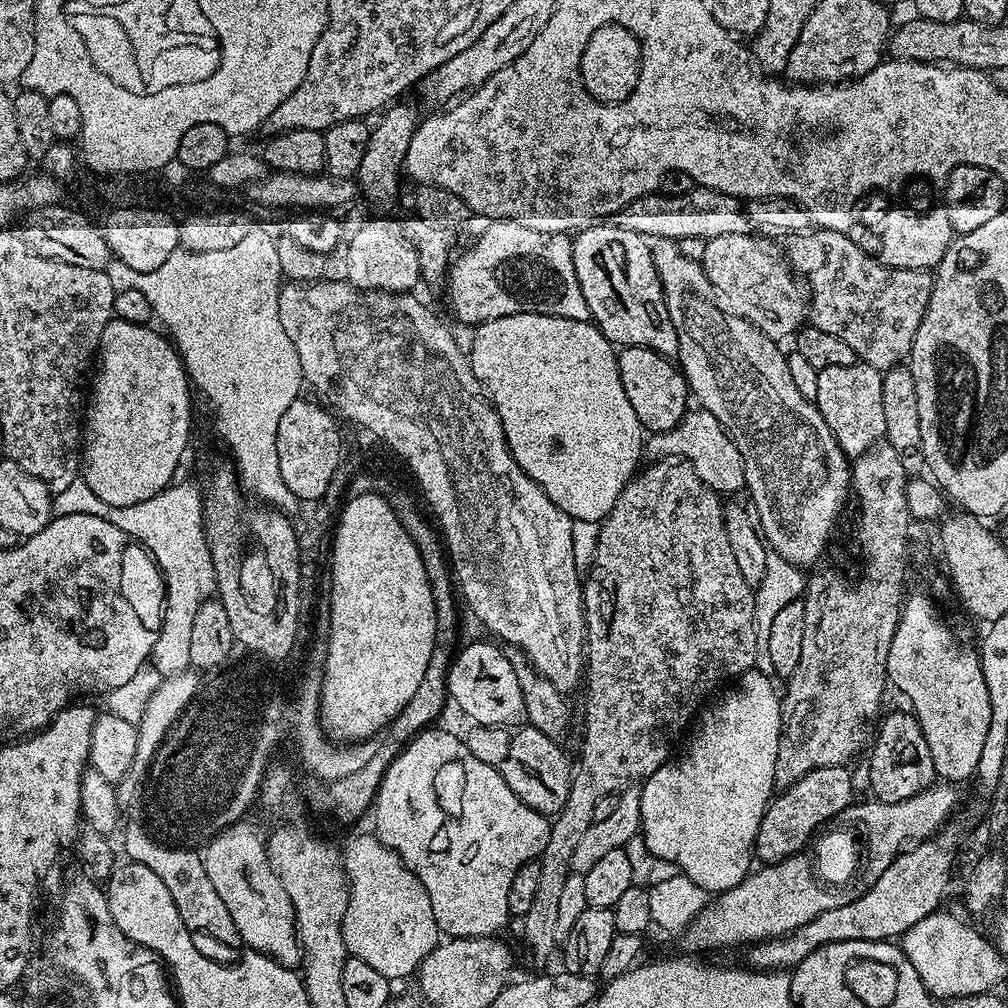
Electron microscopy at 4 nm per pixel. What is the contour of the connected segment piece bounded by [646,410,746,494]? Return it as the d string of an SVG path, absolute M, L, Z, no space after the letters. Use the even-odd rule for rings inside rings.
M703 410L689 411L675 426L649 435L646 440L646 452L647 455L649 452L650 455L656 456L652 458L679 458L684 462L694 462L697 474L718 494L736 494L744 484L745 453L740 445L733 442L722 422L718 422L714 414Z

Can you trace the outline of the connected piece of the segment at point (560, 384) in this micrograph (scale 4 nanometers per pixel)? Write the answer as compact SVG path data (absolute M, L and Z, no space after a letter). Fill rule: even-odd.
M518 312L497 320L486 320L475 329L475 332L476 337L472 340L472 352L470 351L472 370L482 385L483 391L490 397L491 405L500 416L504 427L504 437L508 440L508 448L518 462L518 466L552 499L557 507L571 516L573 521L603 521L608 511L614 506L614 502L622 494L622 490L628 485L629 480L637 475L636 463L640 460L640 452L642 456L640 420L634 414L634 406L630 406L630 398L626 398L626 390L622 390L613 345L600 333L595 323L567 320L561 316L540 316L536 312Z

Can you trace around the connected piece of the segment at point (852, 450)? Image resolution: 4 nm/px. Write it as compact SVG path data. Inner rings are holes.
M858 362L854 366L830 366L816 373L816 409L822 414L826 426L835 434L840 449L849 458L860 458L884 436L884 411L882 410L881 369Z

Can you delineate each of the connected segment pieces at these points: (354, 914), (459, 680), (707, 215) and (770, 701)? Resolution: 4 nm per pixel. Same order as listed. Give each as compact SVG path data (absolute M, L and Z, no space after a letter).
M375 834L354 837L349 842L348 849L343 849L342 863L348 878L348 905L342 934L349 956L362 958L362 962L374 966L374 970L378 970L378 974L382 974L390 982L397 982L411 972L413 975L421 962L436 951L442 936L436 926L434 910L430 906L430 894L426 894L417 876Z
M472 644L469 648L461 647L454 663L448 669L448 694L451 703L456 703L463 715L476 720L477 724L492 729L515 730L527 721L526 706L522 686L518 686L516 671L513 670L507 655L499 652L492 644Z
M695 186L681 196L649 194L630 202L622 210L612 213L610 222L616 228L630 230L645 238L659 240L681 240L682 238L706 238L708 241L722 234L749 235L754 225L748 219L747 211L740 208L741 201L725 192L715 192L713 188Z
M745 672L738 680L740 688L734 689L721 704L713 706L680 764L663 764L640 788L640 827L645 845L658 858L675 864L683 875L708 894L726 892L748 876L748 863L754 860L752 851L758 826L774 796L782 700L778 692L776 696L770 681L763 672Z

